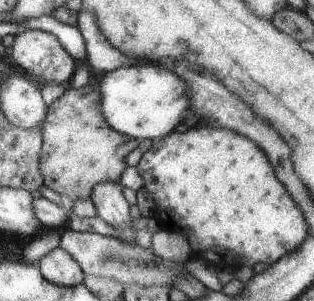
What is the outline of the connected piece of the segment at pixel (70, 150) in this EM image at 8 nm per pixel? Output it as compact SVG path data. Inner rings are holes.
M88 83L78 89L66 87L64 94L47 107L41 132L43 144L39 166L43 185L59 194L66 194L73 201L90 196L97 183L119 181L127 167L124 159L139 144L139 140L132 139L107 124L101 110L98 83Z

